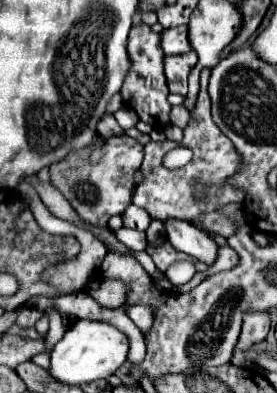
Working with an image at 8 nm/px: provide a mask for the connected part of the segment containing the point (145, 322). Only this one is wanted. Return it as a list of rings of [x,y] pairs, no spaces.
[[[144,304],[128,306],[128,316],[140,328],[142,334],[148,334],[148,330],[152,326],[152,320],[154,320],[154,314],[152,314],[152,308],[150,306],[144,306]]]

